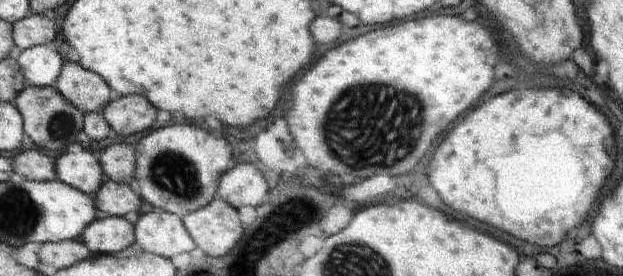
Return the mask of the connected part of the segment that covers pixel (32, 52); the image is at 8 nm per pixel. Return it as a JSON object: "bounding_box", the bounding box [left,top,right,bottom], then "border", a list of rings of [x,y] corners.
{"bounding_box":[17,44,65,87],"border":[[[44,44],[26,48],[18,55],[17,62],[26,85],[52,87],[62,71],[65,60],[52,45]]]}

